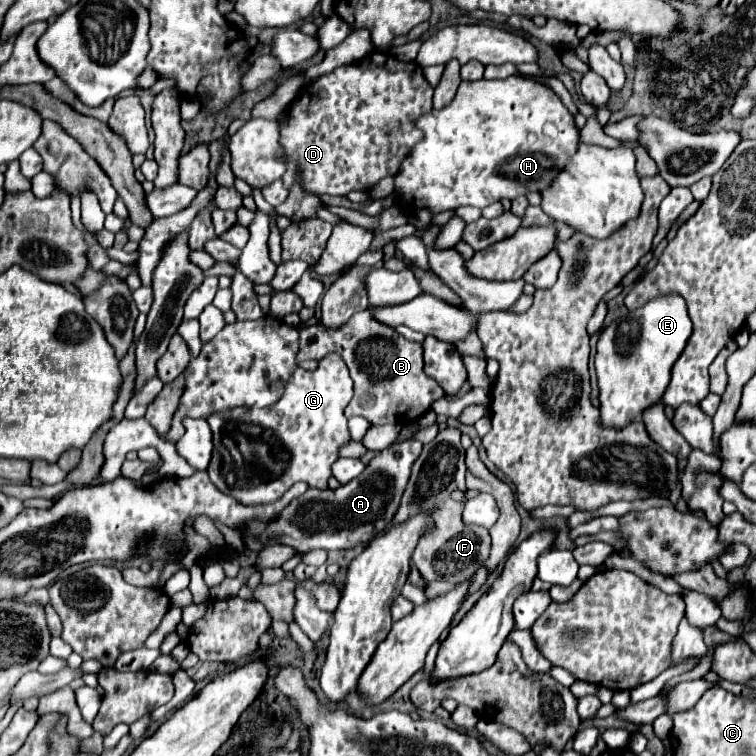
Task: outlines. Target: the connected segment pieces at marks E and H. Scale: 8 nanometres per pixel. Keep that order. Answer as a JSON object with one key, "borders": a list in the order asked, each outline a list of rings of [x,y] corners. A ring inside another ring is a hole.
{"borders":[[[[666,295],[652,299],[646,307],[630,311],[628,317],[618,319],[602,329],[596,351],[596,375],[598,375],[598,399],[602,429],[622,429],[642,413],[660,403],[670,385],[670,375],[676,359],[686,347],[692,331],[692,321],[686,311],[686,303],[678,295]]],[[[512,75],[502,81],[464,81],[448,107],[422,115],[416,127],[424,133],[424,139],[410,151],[396,175],[398,203],[404,211],[408,211],[408,203],[414,209],[428,207],[432,213],[462,205],[484,209],[502,197],[516,199],[530,191],[542,191],[564,171],[582,143],[580,129],[560,97],[544,83],[524,79],[522,75]]]]}

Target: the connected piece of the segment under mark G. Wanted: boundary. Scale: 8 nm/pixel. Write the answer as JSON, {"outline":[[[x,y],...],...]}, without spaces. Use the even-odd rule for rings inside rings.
{"outline":[[[326,355],[316,371],[306,371],[306,369],[294,371],[282,399],[272,407],[242,411],[242,413],[220,411],[210,415],[208,423],[214,433],[214,455],[208,469],[210,479],[220,491],[228,493],[242,505],[274,503],[296,481],[304,481],[308,483],[308,487],[314,489],[328,489],[328,479],[332,477],[332,463],[340,457],[340,449],[352,441],[348,431],[348,417],[344,415],[344,409],[350,403],[350,399],[352,399],[352,379],[346,363],[338,355]],[[224,415],[230,417],[226,423],[224,423]]]}

